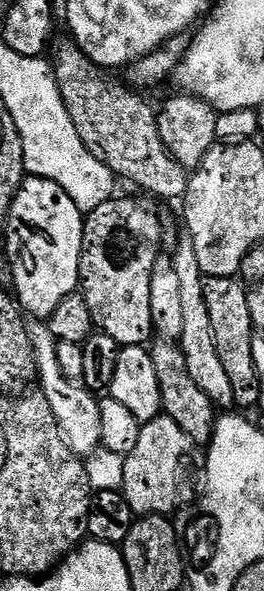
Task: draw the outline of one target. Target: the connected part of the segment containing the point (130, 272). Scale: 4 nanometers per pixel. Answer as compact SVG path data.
M121 198L101 204L101 208L86 215L79 261L79 284L85 304L89 304L89 312L93 316L96 327L102 333L113 336L113 340L117 340L120 348L142 346L150 343L153 338L149 284L151 272L157 261L155 236L159 230L154 218L145 207L134 206L129 199Z

